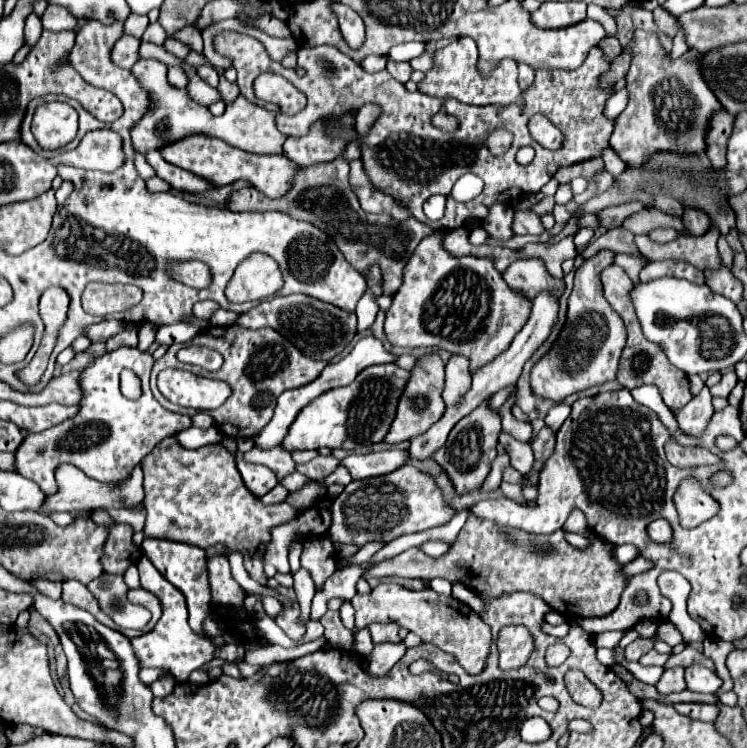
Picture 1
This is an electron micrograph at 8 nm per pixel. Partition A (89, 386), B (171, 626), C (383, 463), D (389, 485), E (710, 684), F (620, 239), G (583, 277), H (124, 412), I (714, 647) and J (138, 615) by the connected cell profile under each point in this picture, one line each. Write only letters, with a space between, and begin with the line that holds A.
A H
B
C
D
E
F
G
I
J

